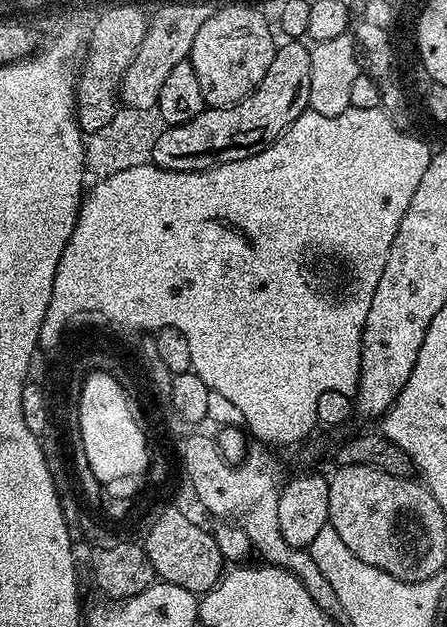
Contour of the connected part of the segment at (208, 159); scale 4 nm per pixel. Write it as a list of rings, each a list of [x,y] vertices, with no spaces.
[[[300,41],[281,42],[276,48],[274,61],[270,61],[270,69],[266,69],[266,77],[258,81],[256,88],[245,99],[239,99],[229,107],[208,107],[185,124],[167,126],[154,144],[151,162],[167,171],[205,171],[219,163],[242,161],[270,146],[302,112],[309,110],[311,50],[304,45]]]

